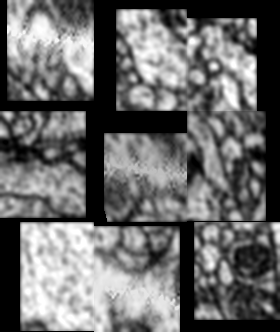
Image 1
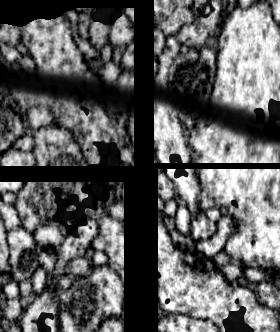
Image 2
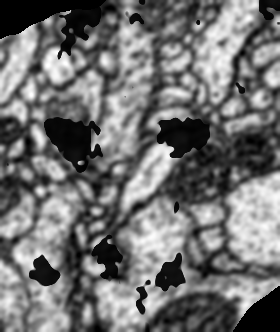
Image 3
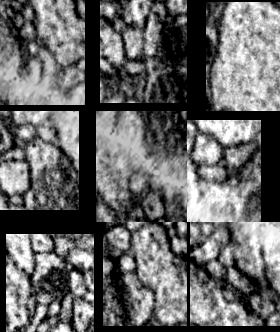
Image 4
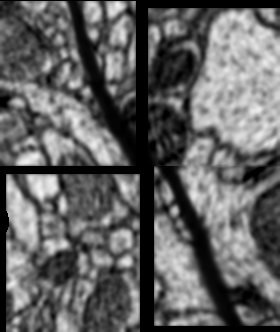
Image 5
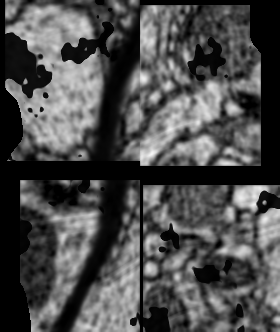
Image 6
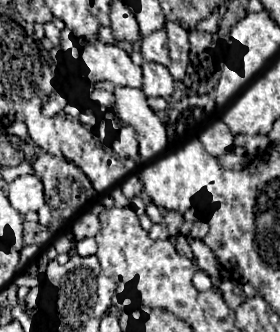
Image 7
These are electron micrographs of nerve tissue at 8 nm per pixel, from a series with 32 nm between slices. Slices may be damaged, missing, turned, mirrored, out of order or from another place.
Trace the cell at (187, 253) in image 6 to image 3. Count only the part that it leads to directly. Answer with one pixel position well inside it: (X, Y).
(24, 169)

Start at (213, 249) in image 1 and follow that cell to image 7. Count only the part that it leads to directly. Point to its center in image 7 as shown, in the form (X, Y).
(159, 82)

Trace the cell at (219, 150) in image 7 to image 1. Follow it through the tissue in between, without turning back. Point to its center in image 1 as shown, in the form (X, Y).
(134, 239)

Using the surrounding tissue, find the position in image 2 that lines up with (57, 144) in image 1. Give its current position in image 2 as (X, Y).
(242, 265)

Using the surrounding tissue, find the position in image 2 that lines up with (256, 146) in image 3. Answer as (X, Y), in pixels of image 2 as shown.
(188, 72)

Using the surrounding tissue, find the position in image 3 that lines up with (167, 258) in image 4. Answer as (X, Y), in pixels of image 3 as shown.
(66, 225)

